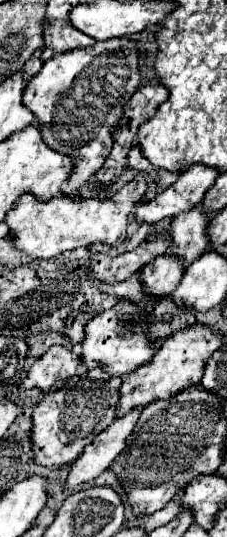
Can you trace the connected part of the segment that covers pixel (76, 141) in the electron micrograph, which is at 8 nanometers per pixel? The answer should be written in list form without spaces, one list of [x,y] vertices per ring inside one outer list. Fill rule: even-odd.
[[[130,39],[98,41],[86,49],[74,49],[48,59],[28,81],[22,103],[38,119],[42,141],[74,157],[74,169],[62,185],[62,195],[76,197],[78,189],[102,167],[112,149],[112,127],[124,113],[124,105],[140,85],[138,51]]]

